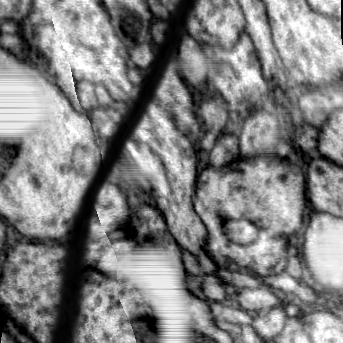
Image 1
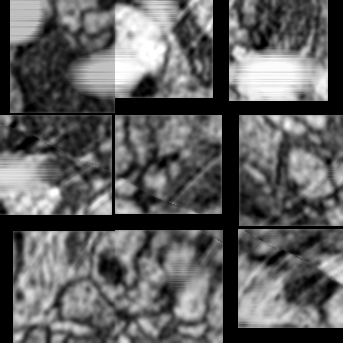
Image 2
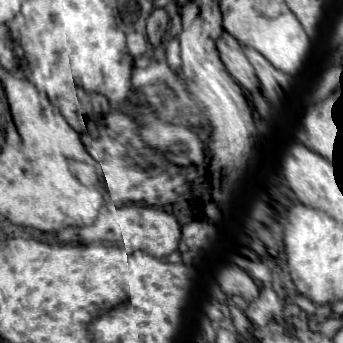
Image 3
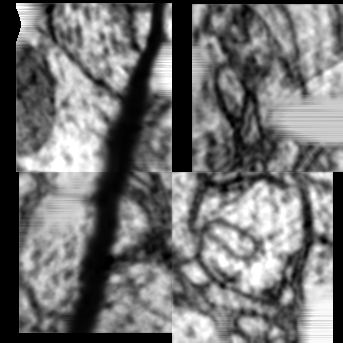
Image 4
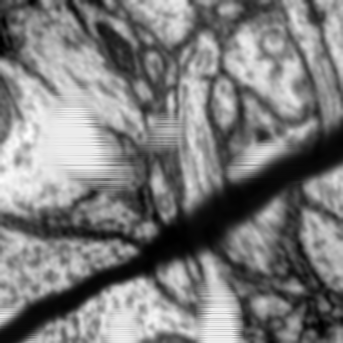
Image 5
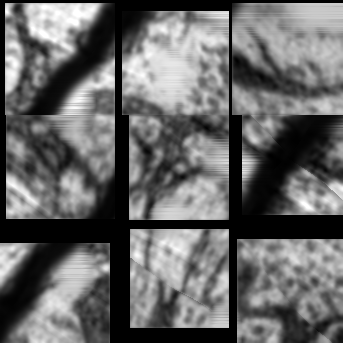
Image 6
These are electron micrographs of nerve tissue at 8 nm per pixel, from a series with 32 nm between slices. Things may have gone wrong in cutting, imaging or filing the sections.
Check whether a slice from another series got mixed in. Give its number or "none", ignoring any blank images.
2

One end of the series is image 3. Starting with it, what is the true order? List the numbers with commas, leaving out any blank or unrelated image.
3, 5, 1, 6, 4

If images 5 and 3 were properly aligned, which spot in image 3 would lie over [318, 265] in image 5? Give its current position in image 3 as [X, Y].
[300, 267]

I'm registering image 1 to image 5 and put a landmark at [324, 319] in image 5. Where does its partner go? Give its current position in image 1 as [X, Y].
[307, 308]

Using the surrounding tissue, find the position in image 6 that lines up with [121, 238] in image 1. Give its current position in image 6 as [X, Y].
[157, 17]

